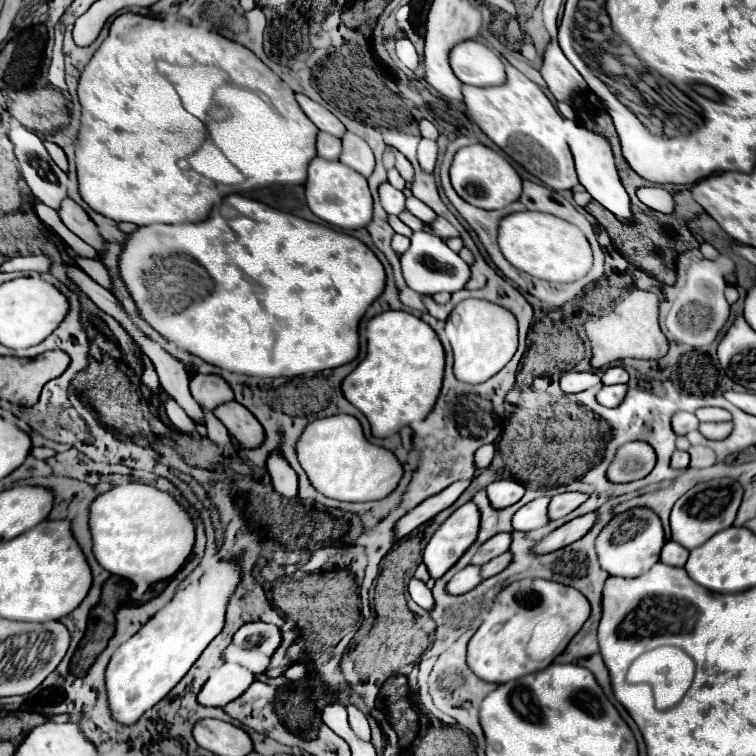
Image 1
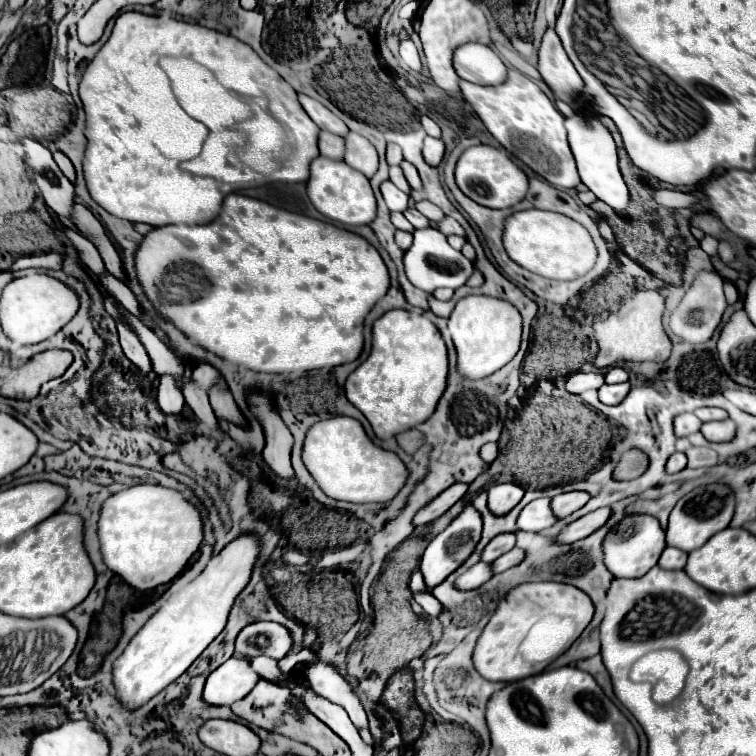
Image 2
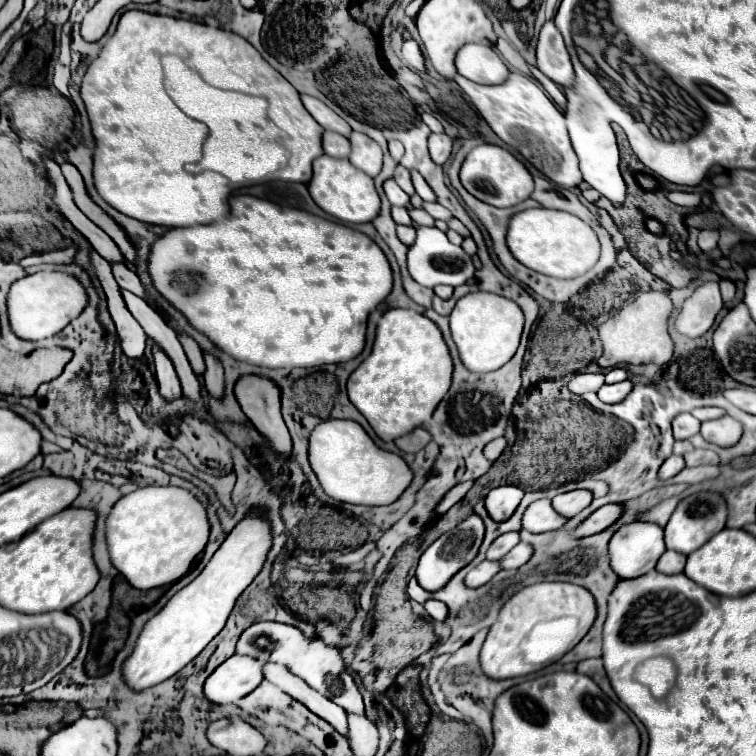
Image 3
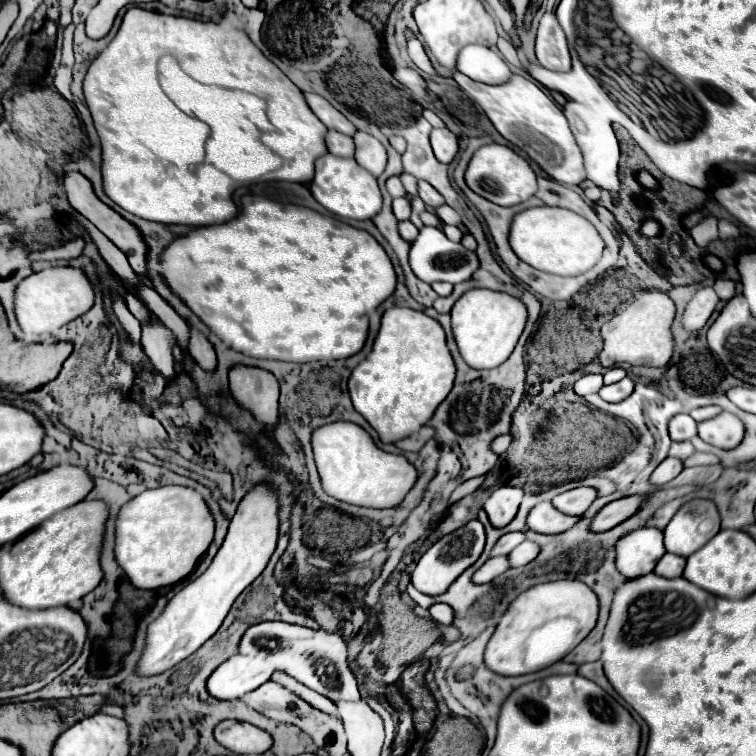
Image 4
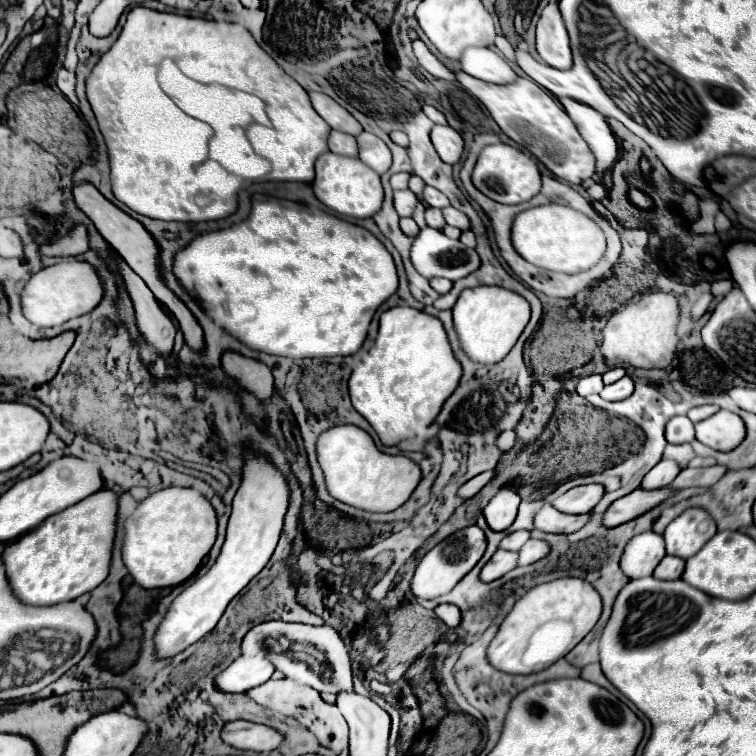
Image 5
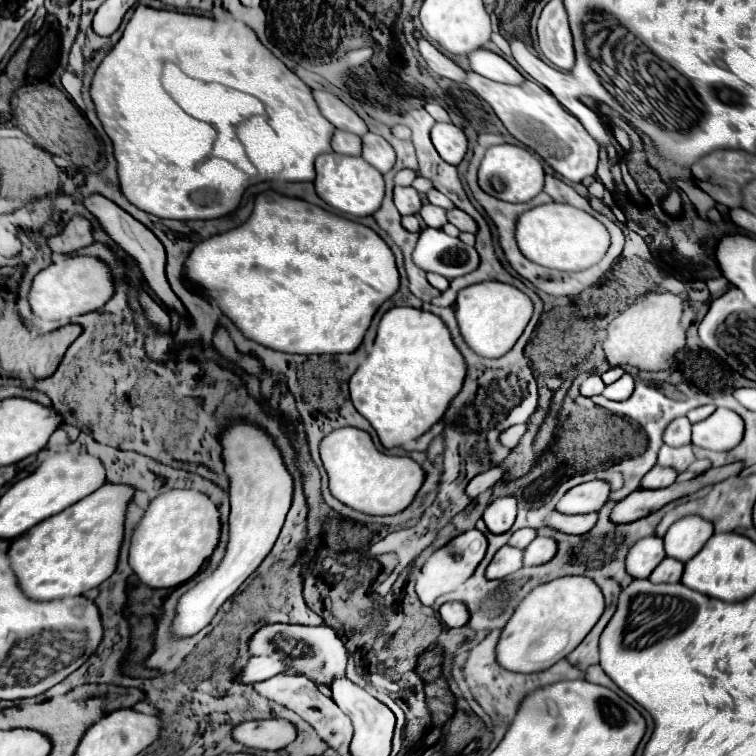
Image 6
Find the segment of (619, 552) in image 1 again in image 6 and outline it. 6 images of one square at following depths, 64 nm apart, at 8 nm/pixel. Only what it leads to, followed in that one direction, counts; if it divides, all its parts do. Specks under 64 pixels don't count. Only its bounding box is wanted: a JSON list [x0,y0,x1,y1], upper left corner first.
[626,536,666,578]

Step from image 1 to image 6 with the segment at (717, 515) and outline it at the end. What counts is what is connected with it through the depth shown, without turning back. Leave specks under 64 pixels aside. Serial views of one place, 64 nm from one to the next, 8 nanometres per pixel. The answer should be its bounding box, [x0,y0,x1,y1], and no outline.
[664,514,714,562]

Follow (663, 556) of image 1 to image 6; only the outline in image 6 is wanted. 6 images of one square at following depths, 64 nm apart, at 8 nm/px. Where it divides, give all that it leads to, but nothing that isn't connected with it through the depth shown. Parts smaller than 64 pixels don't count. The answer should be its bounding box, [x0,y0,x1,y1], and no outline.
[650,558,684,584]

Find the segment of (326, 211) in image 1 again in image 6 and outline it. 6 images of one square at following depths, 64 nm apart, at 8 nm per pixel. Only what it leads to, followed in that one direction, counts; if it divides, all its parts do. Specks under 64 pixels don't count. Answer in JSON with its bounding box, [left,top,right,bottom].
[314,152,384,216]

